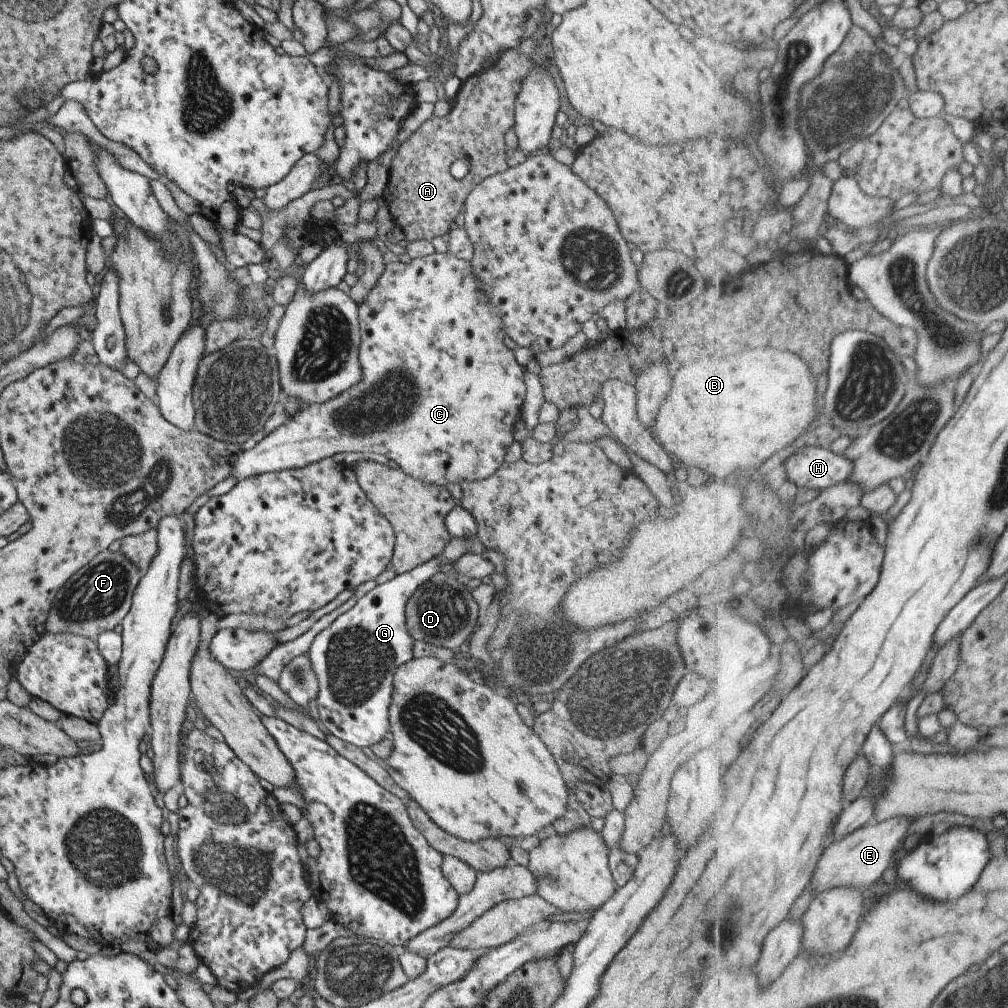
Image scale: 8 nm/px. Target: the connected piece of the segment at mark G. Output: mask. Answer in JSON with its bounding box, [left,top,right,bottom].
[308,556,448,748]

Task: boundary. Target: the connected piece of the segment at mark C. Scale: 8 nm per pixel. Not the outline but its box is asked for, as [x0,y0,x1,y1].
[232,252,526,487]

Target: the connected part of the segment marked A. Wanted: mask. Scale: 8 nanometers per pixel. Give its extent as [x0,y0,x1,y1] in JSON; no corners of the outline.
[383,50,536,243]

